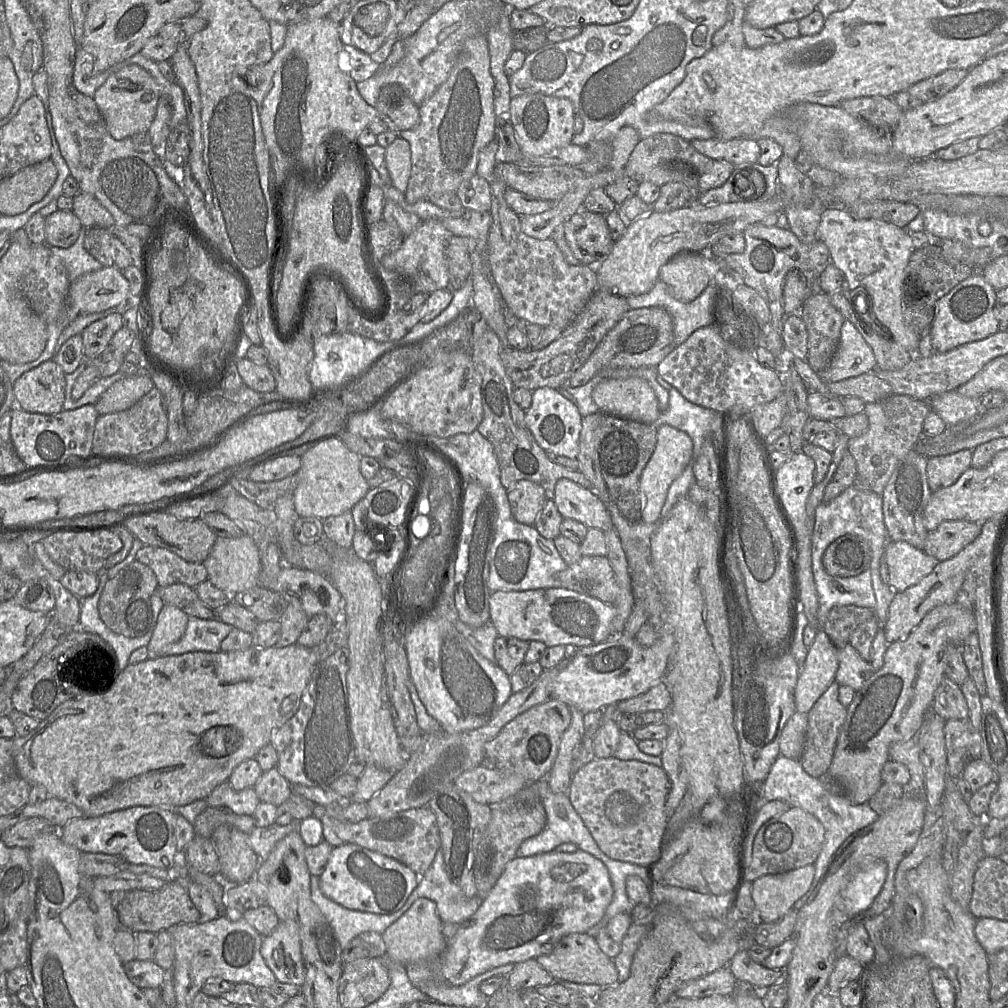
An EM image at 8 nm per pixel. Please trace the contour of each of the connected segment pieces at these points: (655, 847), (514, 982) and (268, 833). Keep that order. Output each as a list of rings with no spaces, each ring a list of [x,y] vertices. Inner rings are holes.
[[[615,757],[595,758],[575,772],[568,796],[575,811],[583,820],[600,850],[609,858],[644,867],[654,864],[662,853],[663,838],[668,823],[666,800],[669,780],[662,769],[637,760],[620,760]]]
[[[528,959],[515,964],[514,969],[507,975],[507,986],[517,991],[535,989],[539,986],[554,983],[556,979],[546,971],[536,960]]]
[[[293,821],[285,826],[271,824],[264,827],[254,827],[248,834],[249,844],[255,851],[260,861],[267,859],[270,852],[278,841],[294,830],[298,830],[298,824],[301,821]]]

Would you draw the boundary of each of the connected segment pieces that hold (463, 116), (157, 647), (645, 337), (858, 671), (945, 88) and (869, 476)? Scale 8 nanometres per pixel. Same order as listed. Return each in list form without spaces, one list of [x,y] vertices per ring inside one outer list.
[[[478,32],[463,44],[448,79],[419,106],[420,121],[417,127],[398,133],[409,143],[411,150],[411,174],[405,193],[407,202],[428,200],[429,195],[435,193],[456,193],[461,183],[477,173],[480,151],[495,139],[493,89],[488,43],[485,34]]]
[[[164,604],[153,630],[152,637],[146,646],[148,658],[157,658],[157,653],[169,644],[179,641],[185,633],[188,615],[178,607]]]
[[[661,307],[628,310],[621,320],[605,335],[587,361],[569,378],[568,384],[580,387],[599,371],[618,367],[656,367],[673,349],[673,321]]]
[[[850,643],[837,647],[838,670],[835,681],[860,690],[865,682],[876,672],[869,661],[863,660]]]
[[[950,69],[921,80],[906,91],[923,103],[937,100],[953,90],[967,75],[969,70]]]
[[[892,394],[884,400],[866,403],[863,413],[869,420],[868,429],[860,437],[848,440],[848,451],[857,467],[856,483],[869,486],[881,496],[900,460],[918,444],[923,422],[930,411],[927,401],[906,395]]]

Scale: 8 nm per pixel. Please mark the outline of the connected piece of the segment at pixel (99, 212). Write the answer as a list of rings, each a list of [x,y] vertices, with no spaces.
[[[82,191],[73,197],[72,211],[84,228],[98,227],[111,230],[115,225],[111,213],[93,195]]]

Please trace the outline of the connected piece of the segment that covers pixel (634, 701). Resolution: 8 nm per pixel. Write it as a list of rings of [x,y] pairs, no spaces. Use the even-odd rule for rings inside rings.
[[[665,681],[653,686],[647,692],[617,703],[622,713],[642,713],[650,711],[669,711],[672,696]]]

